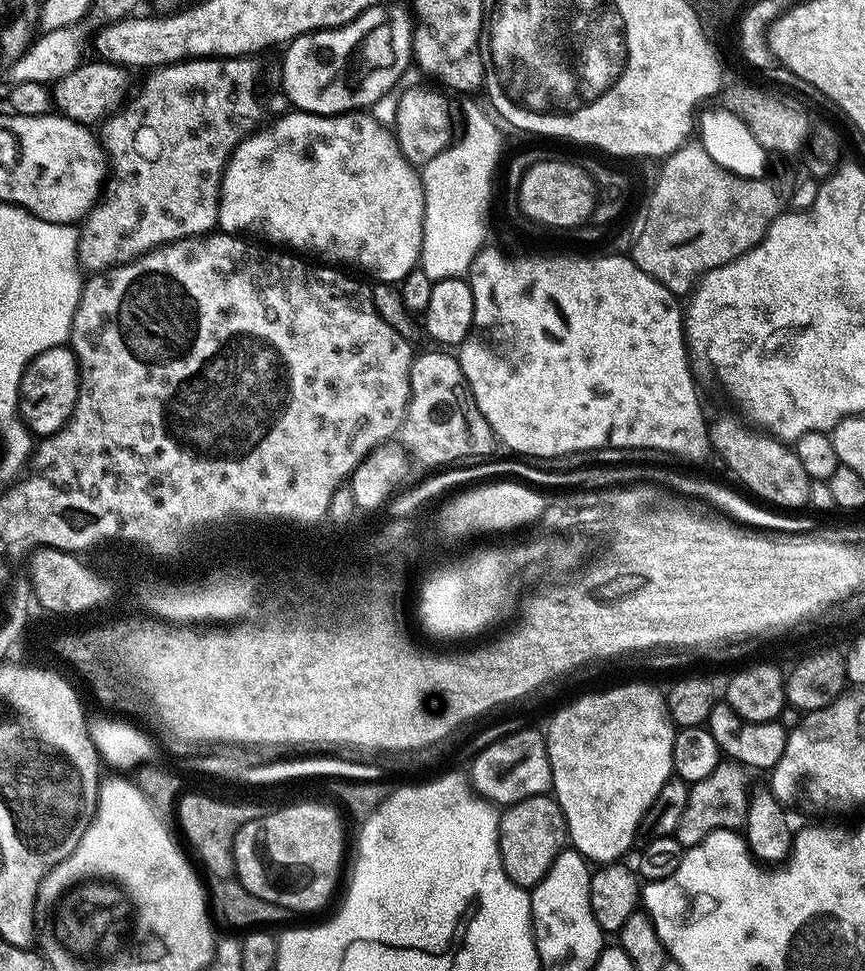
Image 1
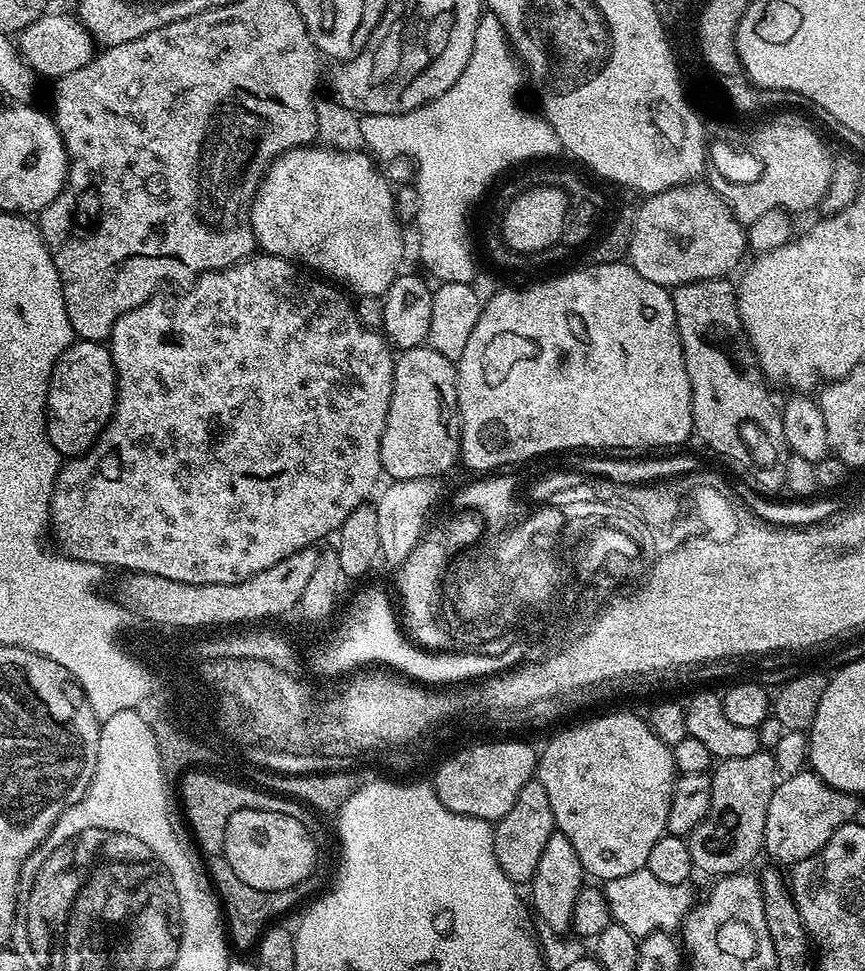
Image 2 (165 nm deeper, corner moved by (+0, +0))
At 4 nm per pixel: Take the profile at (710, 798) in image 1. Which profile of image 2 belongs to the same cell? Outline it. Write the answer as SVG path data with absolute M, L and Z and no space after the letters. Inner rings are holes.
M761 750L750 754L750 758L730 758L721 760L711 769L712 789L710 790L710 810L703 822L686 838L690 846L690 858L697 873L705 872L711 878L735 876L743 873L744 868L764 847L767 810L771 796L778 783L776 760L771 751Z

